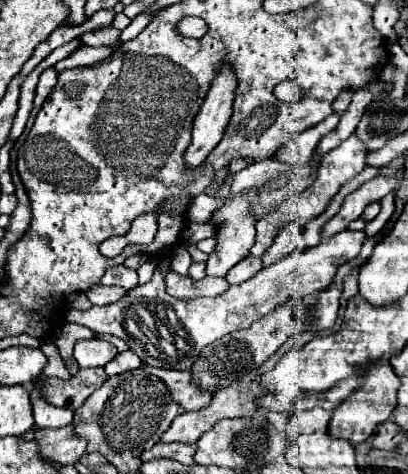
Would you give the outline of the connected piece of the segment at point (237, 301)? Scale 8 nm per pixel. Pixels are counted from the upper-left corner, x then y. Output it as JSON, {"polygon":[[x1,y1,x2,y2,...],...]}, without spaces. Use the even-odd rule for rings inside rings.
{"polygon":[[346,228,334,237,324,237,316,247,292,251,282,261,258,271,252,279,244,281,242,285,230,285,218,297,196,297,190,301,172,297,166,293,162,273,156,269,150,283,136,285,134,289,126,291,126,295,118,303,93,306,84,312,67,309,64,318,66,321,86,326,96,333,116,335,124,339,128,347,142,359,142,363,150,367,180,371,190,369,198,359,198,353,212,341,236,329,250,327,252,321,258,321,262,315,270,313,288,297,300,299,308,293,318,293,326,289,334,279,338,267,358,257,364,239,364,231,350,231],[126,319,132,321,132,329,124,327],[190,339,194,343,190,343]]}

